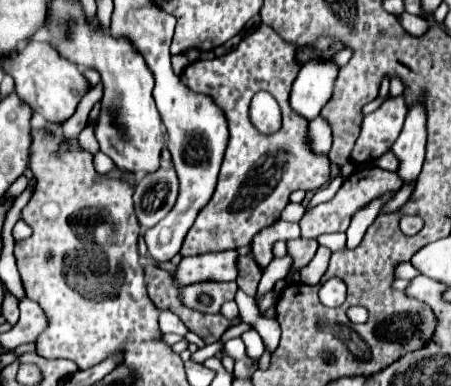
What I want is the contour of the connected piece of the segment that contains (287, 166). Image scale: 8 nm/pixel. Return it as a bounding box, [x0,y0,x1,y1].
[179,23,331,255]

